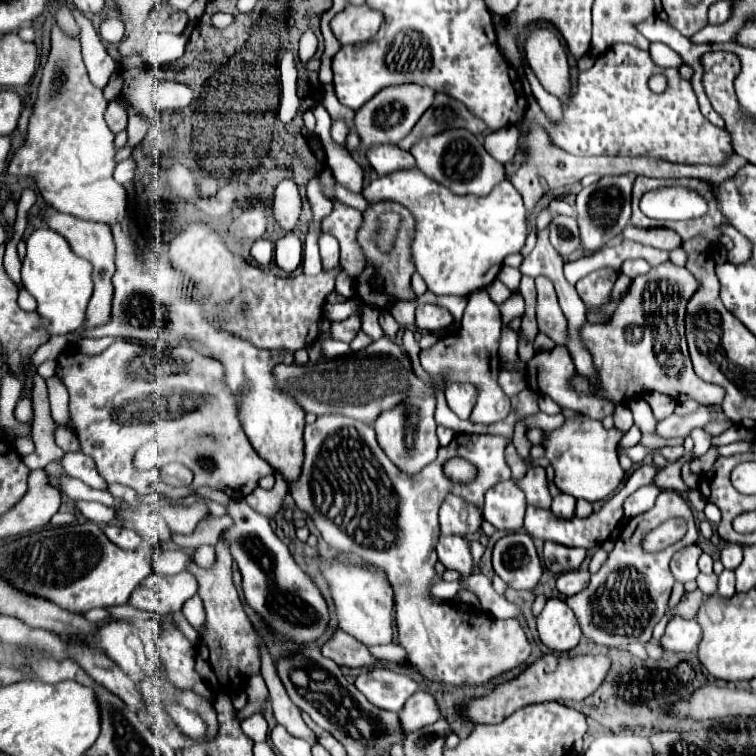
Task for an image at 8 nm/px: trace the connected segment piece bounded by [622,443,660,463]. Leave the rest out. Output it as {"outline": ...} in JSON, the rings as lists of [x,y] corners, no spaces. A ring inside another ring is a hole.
{"outline":[[[638,443],[633,447],[624,449],[622,452],[628,455],[634,463],[642,463],[647,455],[651,453],[659,453],[659,451],[660,448],[652,449]]]}

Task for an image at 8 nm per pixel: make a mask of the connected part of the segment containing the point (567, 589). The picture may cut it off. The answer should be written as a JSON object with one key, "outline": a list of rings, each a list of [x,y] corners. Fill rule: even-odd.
{"outline":[[[580,568],[580,570],[574,570],[574,572],[566,572],[566,574],[560,574],[558,580],[556,580],[556,586],[558,586],[558,592],[564,594],[564,596],[574,596],[578,592],[582,592],[590,582],[590,572],[586,568]]]}

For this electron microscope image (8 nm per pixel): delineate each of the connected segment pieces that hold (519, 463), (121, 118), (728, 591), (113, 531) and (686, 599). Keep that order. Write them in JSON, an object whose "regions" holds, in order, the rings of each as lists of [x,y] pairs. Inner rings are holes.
{"regions":[[[[508,444],[506,450],[508,450],[508,454],[506,454],[506,462],[508,462],[510,470],[512,470],[512,478],[518,480],[518,478],[522,478],[522,476],[526,474],[526,464],[524,464],[524,460],[516,454],[516,450],[514,450],[512,444]]],[[[112,100],[112,102],[108,104],[108,110],[106,110],[106,122],[108,122],[110,130],[112,130],[114,134],[126,130],[126,120],[128,120],[126,110],[120,106],[118,100]]],[[[724,570],[720,574],[720,580],[718,580],[718,594],[730,598],[730,596],[734,596],[734,592],[736,592],[734,590],[734,572],[732,570]]],[[[108,524],[108,526],[104,526],[104,534],[108,536],[110,542],[114,542],[122,550],[136,550],[142,542],[142,538],[130,526]]],[[[700,590],[686,592],[686,594],[682,596],[682,600],[680,600],[680,602],[678,602],[674,608],[670,608],[670,610],[668,610],[668,614],[670,614],[670,616],[696,618],[696,612],[698,612],[698,608],[700,608],[702,600],[704,600],[704,594],[702,594]]]]}

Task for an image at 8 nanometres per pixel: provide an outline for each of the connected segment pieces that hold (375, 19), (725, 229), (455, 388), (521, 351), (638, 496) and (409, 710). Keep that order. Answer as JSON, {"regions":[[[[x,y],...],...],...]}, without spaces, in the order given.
{"regions":[[[[346,6],[332,18],[330,28],[342,46],[370,40],[382,24],[382,14],[368,6]]],[[[723,224],[721,230],[724,234],[728,234],[734,242],[734,247],[728,251],[727,261],[733,264],[743,264],[750,258],[752,244],[750,241],[740,234],[732,225]]],[[[456,382],[456,384],[450,384],[446,388],[446,400],[448,400],[448,406],[452,408],[452,412],[456,412],[462,420],[468,420],[470,418],[470,412],[476,404],[476,398],[478,398],[478,388],[474,384],[468,384],[468,382]]],[[[518,332],[518,355],[524,362],[528,362],[534,355],[533,343],[526,342]]],[[[654,484],[642,486],[634,494],[630,494],[630,498],[624,502],[626,518],[634,518],[634,516],[650,510],[654,506],[658,494],[660,494],[660,488]]],[[[416,692],[406,700],[398,718],[404,732],[414,732],[426,724],[434,724],[434,720],[440,718],[440,710],[428,692]]]]}

